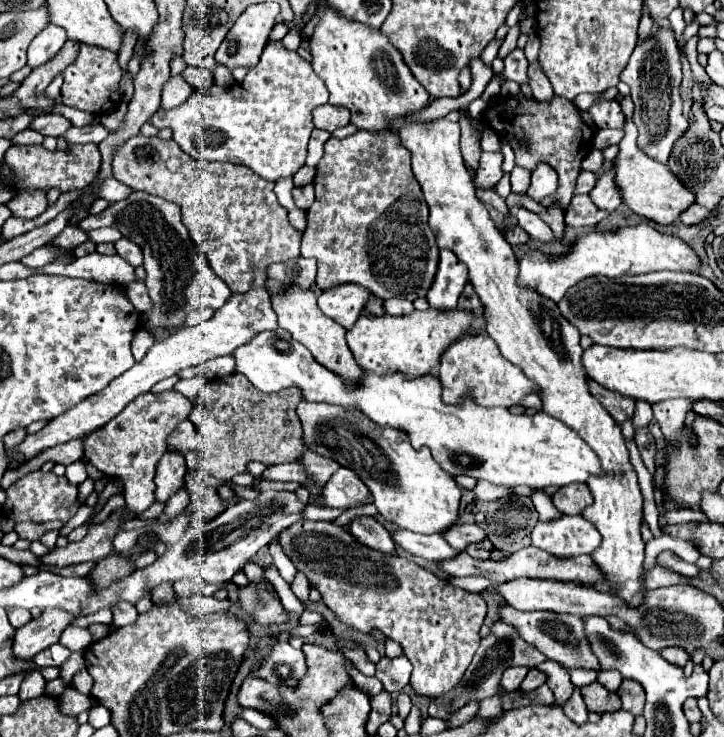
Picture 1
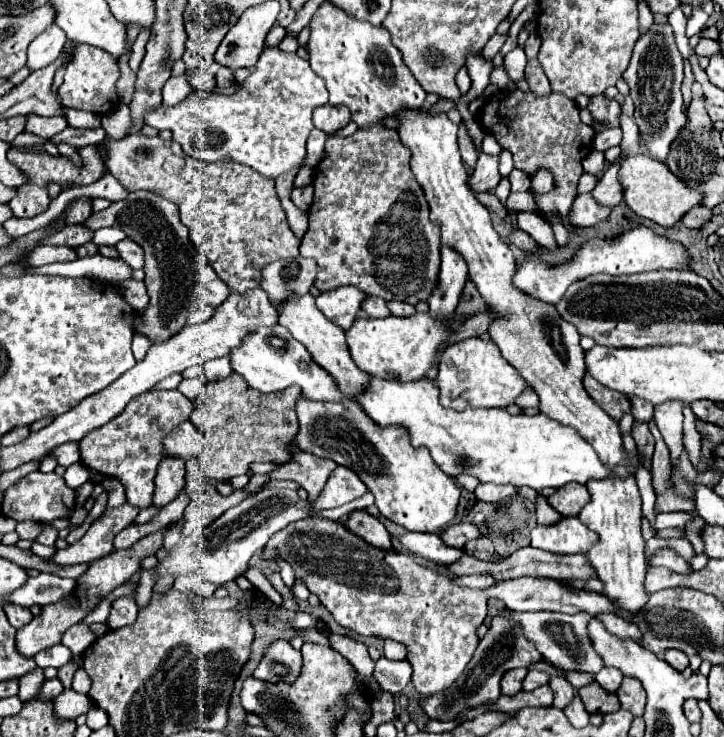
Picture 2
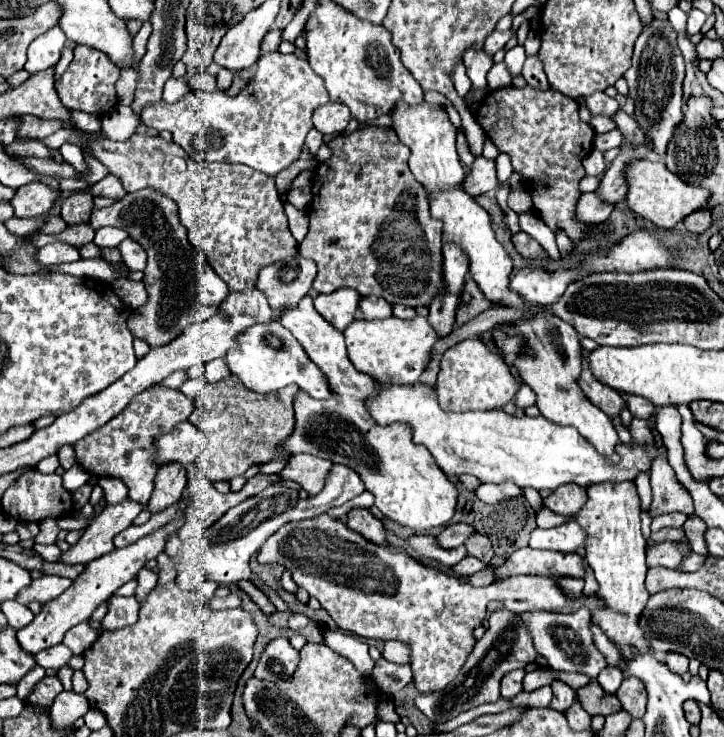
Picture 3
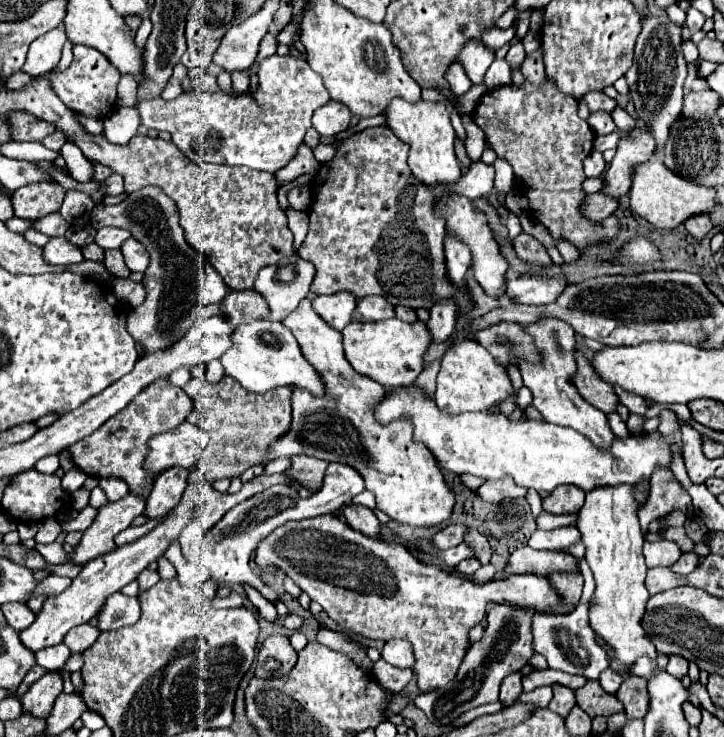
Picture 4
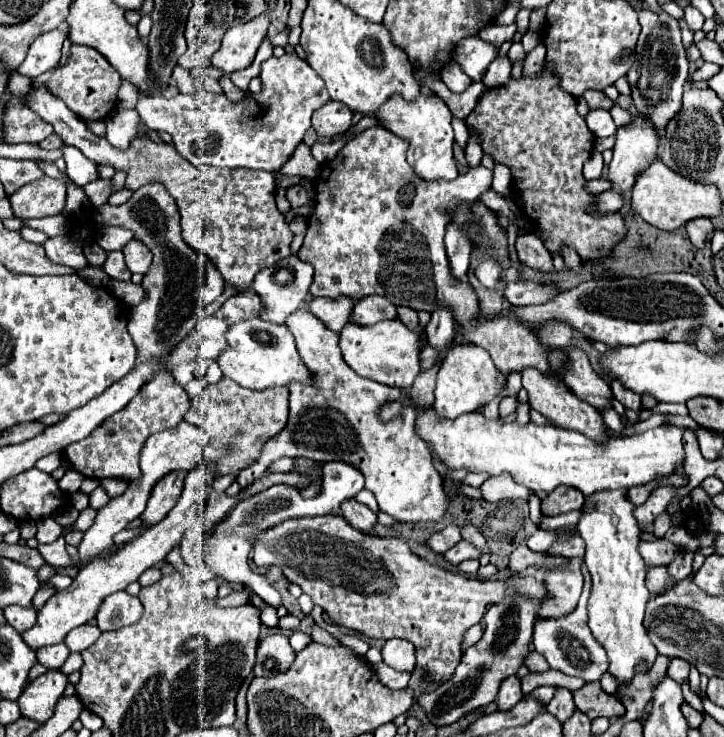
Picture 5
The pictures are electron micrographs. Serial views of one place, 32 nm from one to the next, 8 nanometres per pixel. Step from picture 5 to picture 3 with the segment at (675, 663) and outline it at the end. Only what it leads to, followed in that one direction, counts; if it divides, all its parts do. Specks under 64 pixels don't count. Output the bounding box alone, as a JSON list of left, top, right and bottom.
[666,652,688,674]

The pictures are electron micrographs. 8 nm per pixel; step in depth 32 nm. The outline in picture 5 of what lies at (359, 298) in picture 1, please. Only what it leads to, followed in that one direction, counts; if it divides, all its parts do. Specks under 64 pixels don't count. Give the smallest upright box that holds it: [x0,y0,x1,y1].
[310,296,354,332]

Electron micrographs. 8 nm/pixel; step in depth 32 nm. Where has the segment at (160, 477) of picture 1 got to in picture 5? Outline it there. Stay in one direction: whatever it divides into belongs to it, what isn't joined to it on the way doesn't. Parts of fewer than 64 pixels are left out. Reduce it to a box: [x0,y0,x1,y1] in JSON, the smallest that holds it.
[142,472,188,526]

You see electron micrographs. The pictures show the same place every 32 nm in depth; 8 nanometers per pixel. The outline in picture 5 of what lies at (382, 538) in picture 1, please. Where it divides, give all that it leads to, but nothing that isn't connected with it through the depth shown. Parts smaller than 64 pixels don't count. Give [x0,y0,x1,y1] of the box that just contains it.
[340,498,378,534]

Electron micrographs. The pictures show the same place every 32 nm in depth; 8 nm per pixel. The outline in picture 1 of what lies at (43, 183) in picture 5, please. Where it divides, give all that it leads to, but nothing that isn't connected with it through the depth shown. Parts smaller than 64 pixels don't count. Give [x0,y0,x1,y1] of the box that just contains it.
[6,192,46,216]

